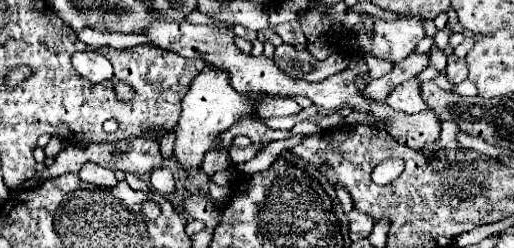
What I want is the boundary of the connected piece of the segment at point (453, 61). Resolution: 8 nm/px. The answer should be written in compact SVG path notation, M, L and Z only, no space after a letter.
M448 56L448 66L446 66L444 72L446 72L446 76L448 76L452 82L456 82L456 84L464 82L464 80L468 78L466 60L464 60L464 58L458 58L458 56Z

